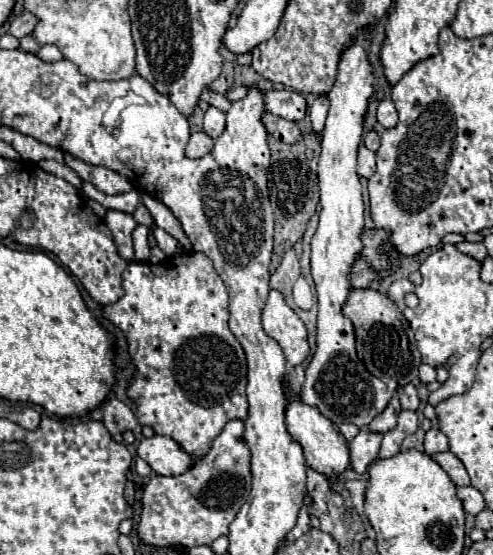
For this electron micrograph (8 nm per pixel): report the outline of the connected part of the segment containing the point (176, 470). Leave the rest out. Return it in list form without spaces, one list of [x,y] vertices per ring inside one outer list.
[[[159,434],[143,438],[139,442],[137,456],[143,458],[153,468],[153,472],[161,476],[179,476],[191,466],[189,454],[185,454],[175,440]]]

